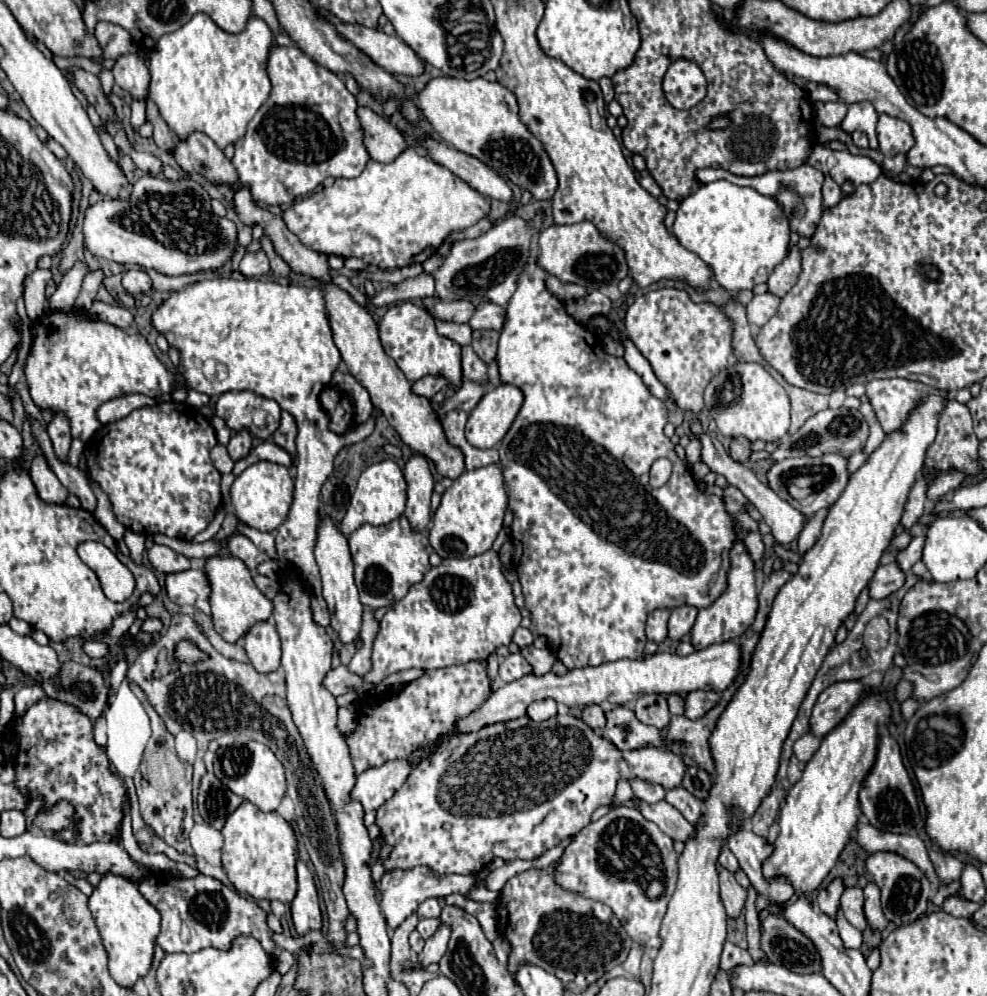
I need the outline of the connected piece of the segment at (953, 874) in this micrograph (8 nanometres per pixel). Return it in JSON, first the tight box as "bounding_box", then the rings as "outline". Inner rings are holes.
{"bounding_box":[929,849,963,885],"outline":[[[931,849],[929,857],[931,857],[931,861],[935,865],[935,871],[941,877],[943,885],[949,885],[951,881],[955,881],[955,879],[961,877],[963,863],[957,857],[953,857],[951,853],[945,853],[941,849]]]}

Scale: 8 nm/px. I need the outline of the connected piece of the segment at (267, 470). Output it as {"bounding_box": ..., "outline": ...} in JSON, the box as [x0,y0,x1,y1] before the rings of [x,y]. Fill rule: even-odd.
{"bounding_box":[231,461,295,533],"outline":[[[271,461],[253,463],[235,479],[231,487],[231,505],[235,509],[237,519],[259,531],[267,531],[267,533],[275,531],[289,513],[293,501],[293,485],[295,481],[287,467]]]}

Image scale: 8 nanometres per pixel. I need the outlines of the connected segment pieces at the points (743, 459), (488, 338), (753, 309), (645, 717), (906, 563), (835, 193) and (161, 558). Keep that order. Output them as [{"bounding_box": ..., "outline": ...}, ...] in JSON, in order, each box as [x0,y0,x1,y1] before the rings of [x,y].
[{"bounding_box":[729,437,753,463],"outline":[[[733,437],[731,445],[729,445],[729,455],[733,457],[733,461],[737,463],[747,463],[747,459],[751,457],[753,449],[751,449],[751,441],[745,437]]]},{"bounding_box":[471,329,499,363],"outline":[[[481,329],[481,331],[473,331],[471,347],[481,357],[483,363],[491,363],[495,359],[495,355],[497,355],[497,341],[499,341],[499,333],[497,331]]]},{"bounding_box":[747,293,779,327],"outline":[[[771,293],[755,295],[751,299],[751,303],[747,305],[747,321],[749,321],[749,325],[763,327],[777,313],[777,307],[779,307],[779,297],[771,295]]]},{"bounding_box":[633,695,669,729],"outline":[[[645,695],[637,699],[633,705],[633,711],[637,719],[645,725],[653,725],[657,729],[667,729],[669,727],[669,709],[667,709],[667,697],[665,695]]]},{"bounding_box":[897,535,925,571],"outline":[[[921,535],[921,537],[913,537],[913,541],[911,541],[905,549],[901,549],[901,555],[899,555],[897,563],[901,565],[903,571],[909,571],[911,565],[913,565],[917,559],[921,559],[921,555],[923,555],[923,547],[925,547],[925,535]]]},{"bounding_box":[823,175,843,207],"outline":[[[825,175],[825,183],[823,183],[823,205],[825,207],[833,207],[841,197],[843,197],[841,187],[833,181],[833,177]]]},{"bounding_box":[149,545,191,575],"outline":[[[153,545],[149,549],[149,561],[151,565],[163,573],[163,575],[169,575],[169,573],[181,573],[185,569],[191,569],[189,565],[189,559],[175,553],[173,549],[165,547],[165,545]]]}]

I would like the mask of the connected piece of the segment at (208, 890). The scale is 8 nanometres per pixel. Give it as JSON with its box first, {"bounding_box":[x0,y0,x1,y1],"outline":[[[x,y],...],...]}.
{"bounding_box":[139,873,277,959],"outline":[[[155,873],[139,883],[141,895],[161,913],[161,933],[157,937],[157,945],[165,953],[195,953],[205,947],[229,949],[235,937],[251,935],[255,937],[265,953],[275,959],[277,945],[273,941],[273,931],[267,925],[267,911],[247,899],[239,891],[223,885],[221,881],[205,875],[197,875],[193,879],[185,877],[167,877]]]}

